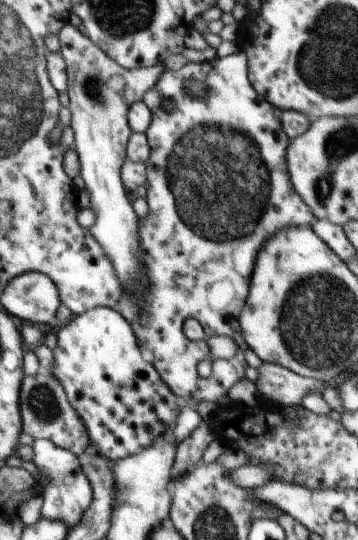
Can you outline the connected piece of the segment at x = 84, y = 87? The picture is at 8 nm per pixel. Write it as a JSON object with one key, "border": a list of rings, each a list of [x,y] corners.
{"border":[[[67,23],[58,34],[60,54],[66,64],[68,96],[74,136],[74,150],[80,162],[80,176],[86,184],[90,197],[90,210],[96,214],[90,234],[102,246],[112,262],[112,268],[120,280],[122,294],[130,294],[136,302],[138,316],[142,312],[142,300],[150,291],[150,278],[140,260],[140,220],[134,212],[130,200],[126,198],[126,188],[122,183],[121,169],[126,158],[126,146],[133,134],[128,126],[130,102],[141,100],[142,96],[156,86],[160,76],[166,72],[162,65],[145,68],[124,69],[111,60],[77,28]]]}

